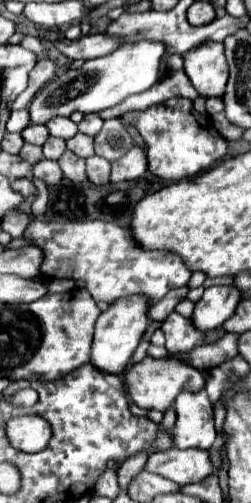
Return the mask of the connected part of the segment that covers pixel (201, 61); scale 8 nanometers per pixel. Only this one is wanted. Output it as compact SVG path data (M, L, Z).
M205 42L185 54L185 74L201 96L221 96L229 68L221 42Z

